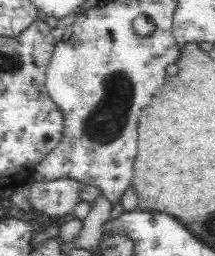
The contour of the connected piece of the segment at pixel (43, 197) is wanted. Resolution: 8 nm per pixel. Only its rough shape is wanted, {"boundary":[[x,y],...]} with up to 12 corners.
{"boundary":[[58,178],[29,186],[31,210],[57,218],[80,202],[82,181]]}

